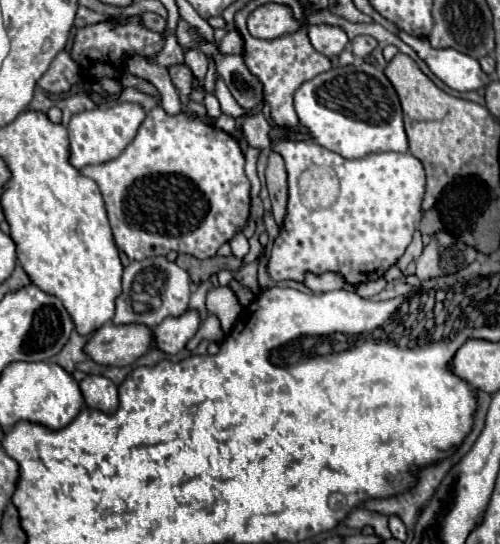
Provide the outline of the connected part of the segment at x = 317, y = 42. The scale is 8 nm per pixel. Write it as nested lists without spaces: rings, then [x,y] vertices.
[[[311,26],[309,28],[309,40],[319,50],[319,54],[333,58],[339,56],[341,50],[347,46],[347,36],[343,30],[335,26]]]

